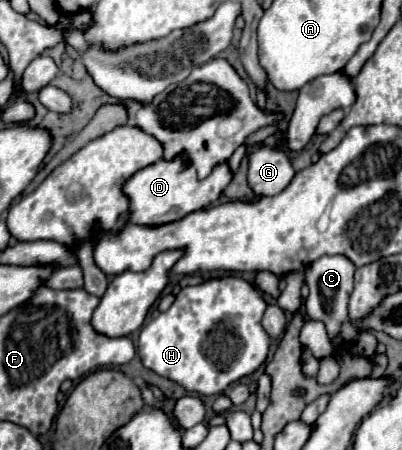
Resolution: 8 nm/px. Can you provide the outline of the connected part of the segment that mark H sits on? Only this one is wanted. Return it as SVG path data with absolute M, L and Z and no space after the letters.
M220 277L210 279L204 285L184 287L168 311L160 313L156 319L142 327L138 337L138 355L142 365L160 377L176 381L188 391L202 395L222 393L230 383L254 373L266 361L270 337L260 325L264 309L266 303L260 291L240 277Z

